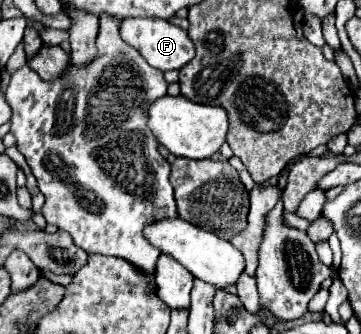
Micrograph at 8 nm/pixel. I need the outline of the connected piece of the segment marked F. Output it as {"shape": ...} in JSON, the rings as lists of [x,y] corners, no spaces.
{"shape":[[[126,18],[124,24],[120,26],[124,40],[128,40],[128,44],[132,44],[144,58],[148,64],[152,64],[152,68],[158,68],[160,72],[168,72],[168,70],[180,70],[182,66],[186,66],[192,58],[194,58],[194,44],[188,38],[186,30],[170,24],[168,20],[162,18]]]}

